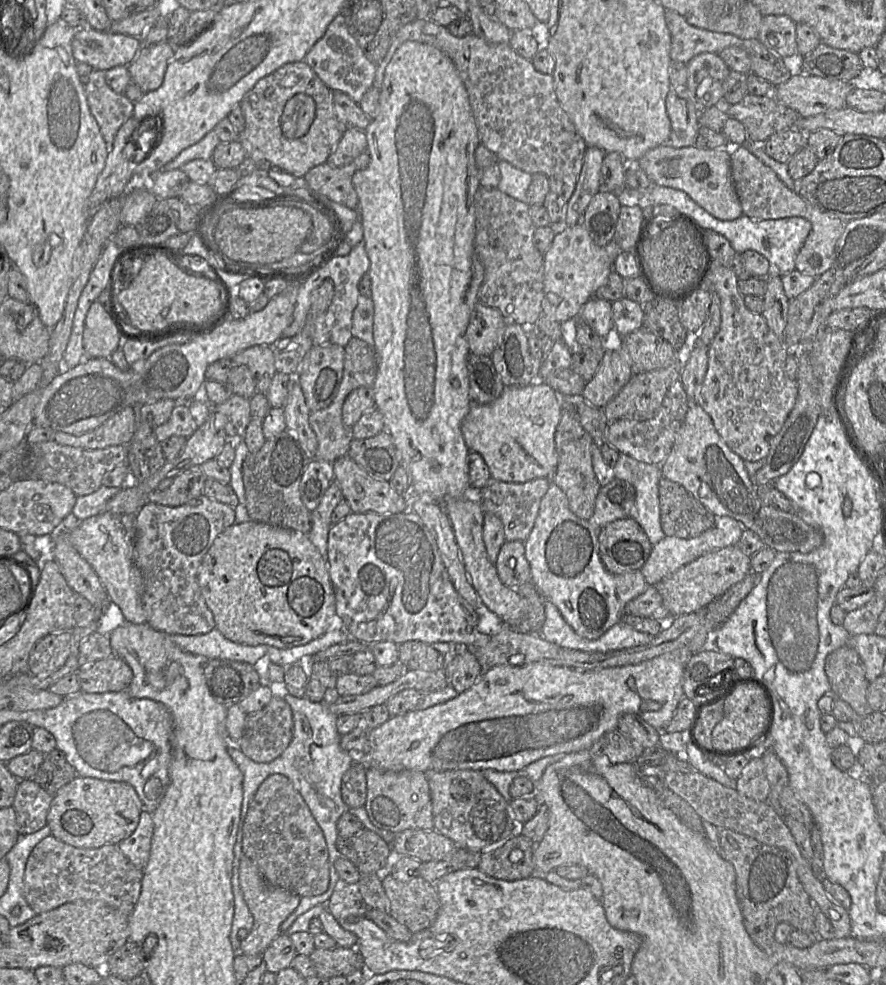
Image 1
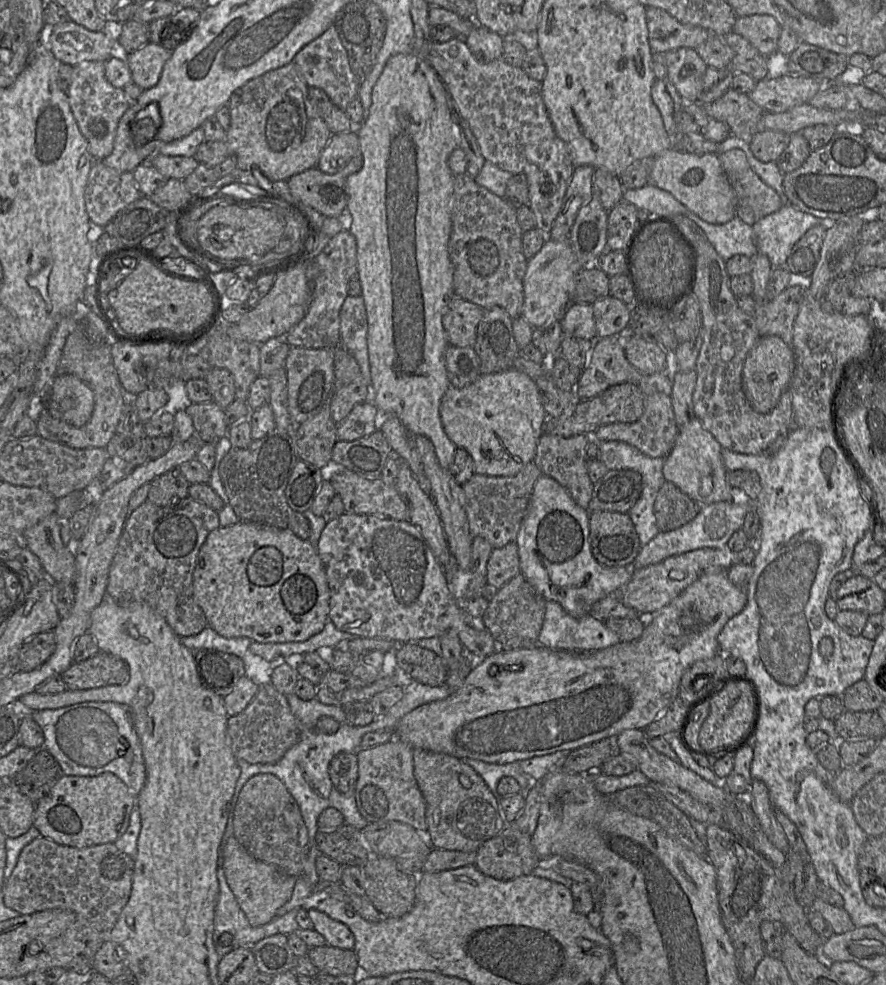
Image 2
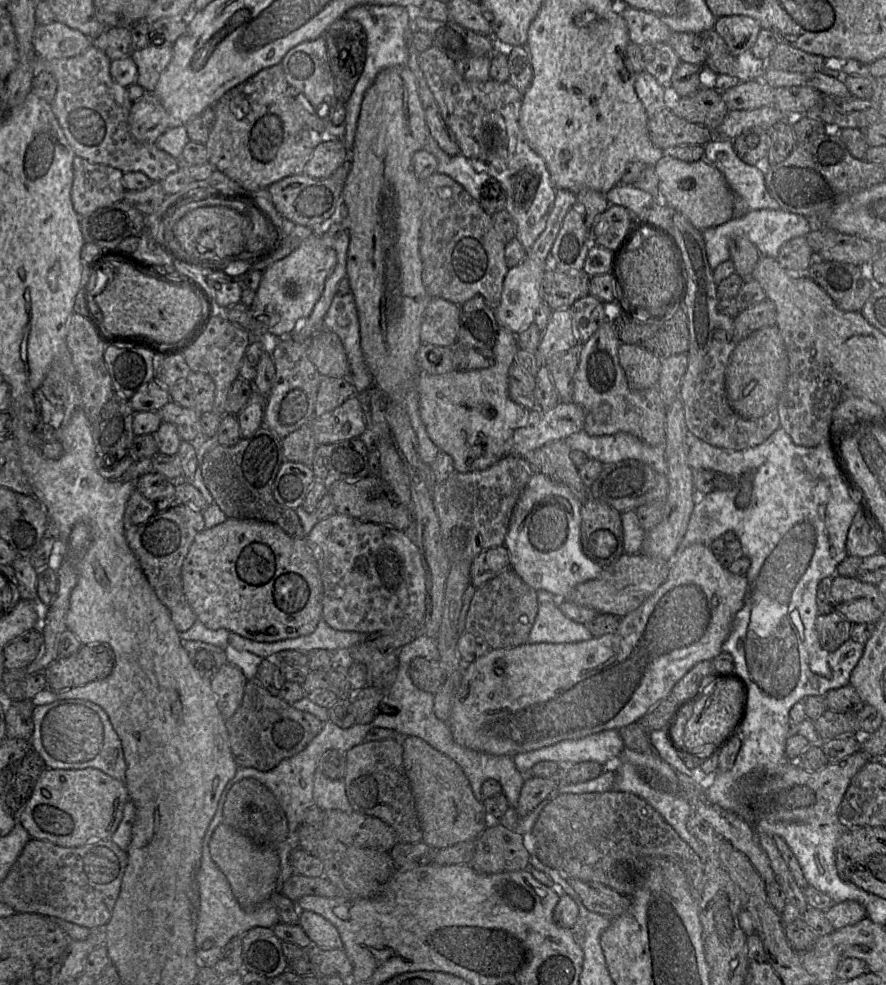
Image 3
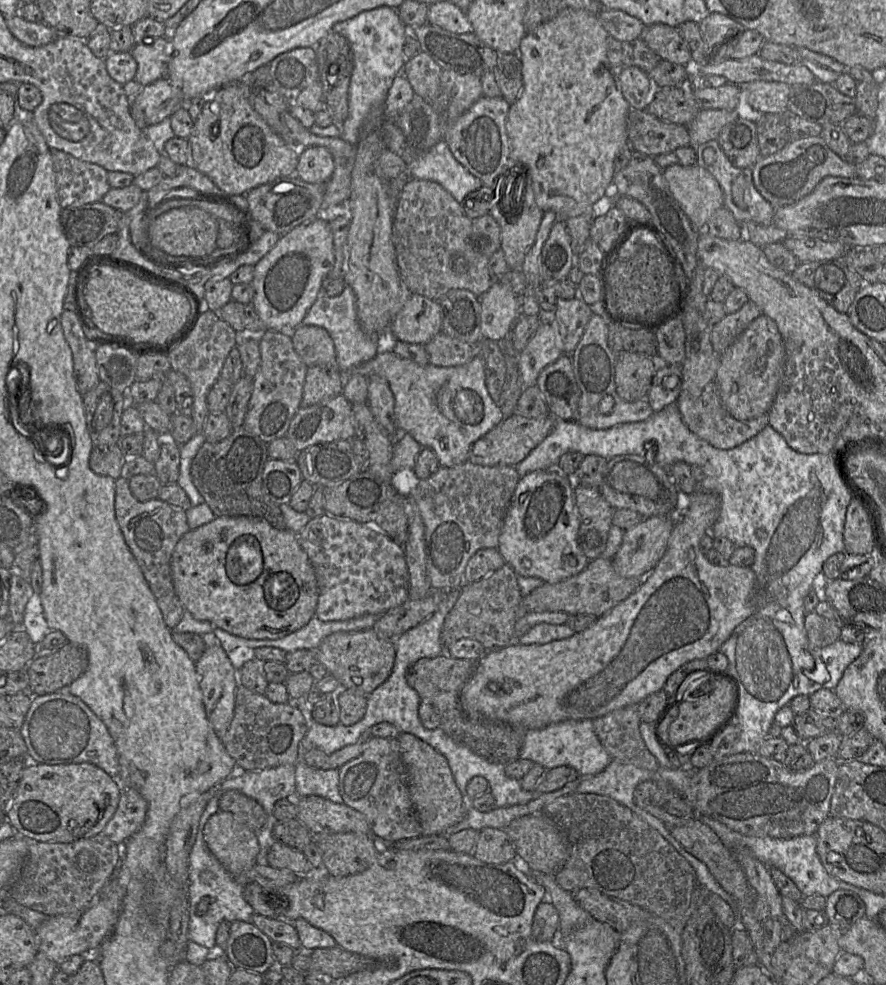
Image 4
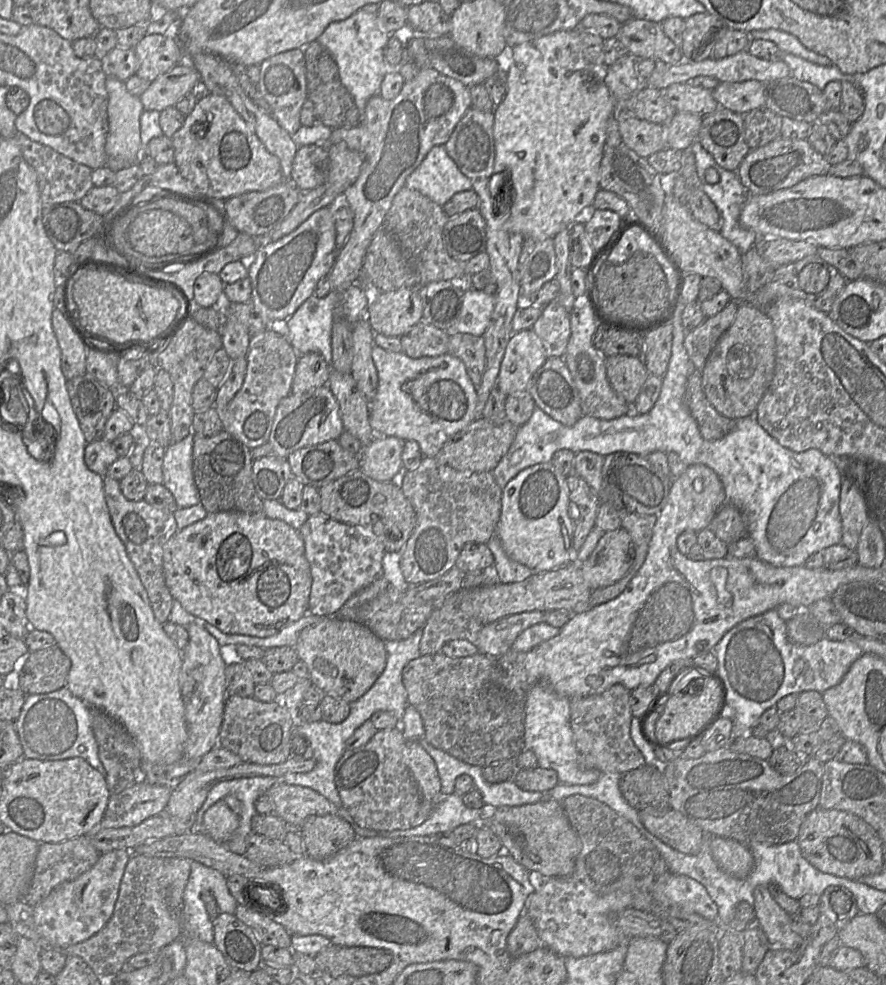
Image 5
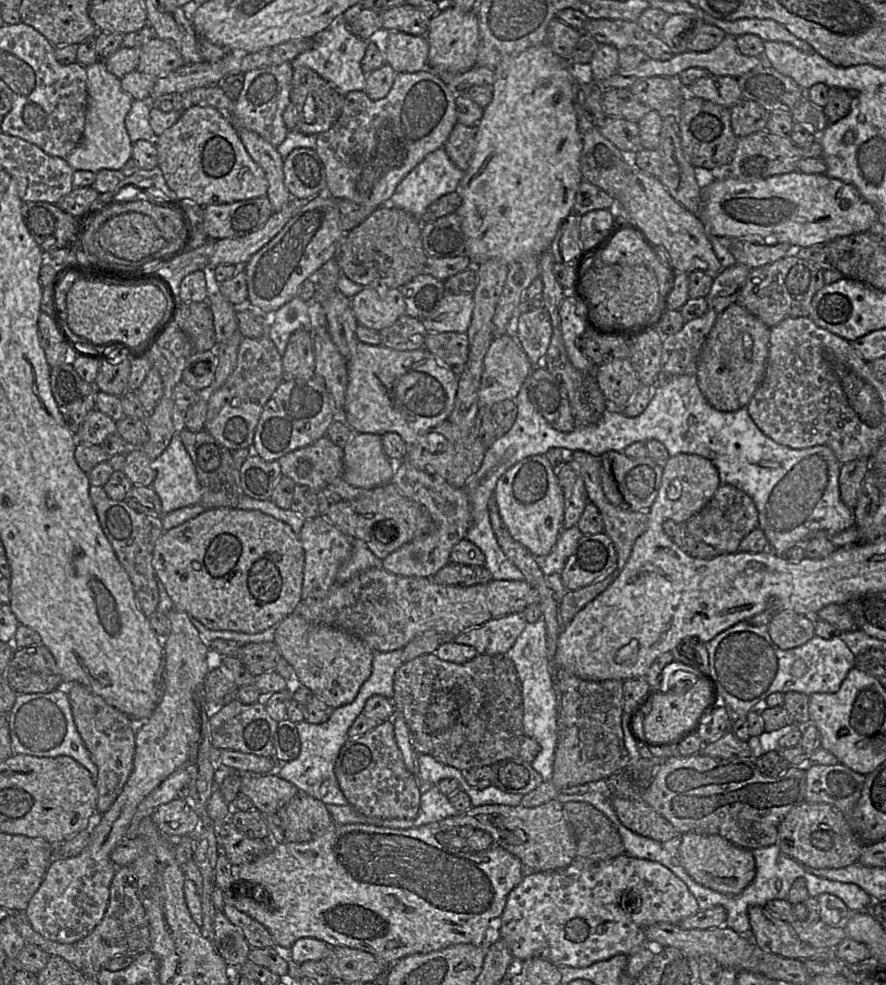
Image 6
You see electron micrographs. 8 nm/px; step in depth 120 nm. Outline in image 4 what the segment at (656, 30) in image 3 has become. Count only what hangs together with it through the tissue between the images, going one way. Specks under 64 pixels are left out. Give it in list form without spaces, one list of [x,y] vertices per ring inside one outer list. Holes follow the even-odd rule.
[[[603,9],[597,16],[608,34],[621,42],[639,39],[646,27],[639,19],[620,10]]]

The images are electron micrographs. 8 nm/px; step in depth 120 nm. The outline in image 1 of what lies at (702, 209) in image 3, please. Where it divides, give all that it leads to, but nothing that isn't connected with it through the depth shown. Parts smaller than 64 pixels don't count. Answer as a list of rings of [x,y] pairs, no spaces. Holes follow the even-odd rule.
[[[666,143],[647,151],[635,165],[647,174],[652,186],[681,190],[715,218],[731,221],[744,214],[732,180],[730,154],[731,148],[674,148]]]

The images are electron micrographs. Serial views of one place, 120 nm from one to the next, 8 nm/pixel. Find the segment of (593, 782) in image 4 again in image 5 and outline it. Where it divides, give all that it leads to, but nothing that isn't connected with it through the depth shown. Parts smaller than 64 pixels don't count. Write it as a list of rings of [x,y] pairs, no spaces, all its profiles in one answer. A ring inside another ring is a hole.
[[[604,772],[601,773],[597,781],[588,785],[566,785],[558,783],[546,795],[551,799],[559,801],[574,794],[595,798],[629,820],[638,829],[646,829],[640,821],[639,811],[633,808],[621,794],[619,789],[620,777],[620,773]]]

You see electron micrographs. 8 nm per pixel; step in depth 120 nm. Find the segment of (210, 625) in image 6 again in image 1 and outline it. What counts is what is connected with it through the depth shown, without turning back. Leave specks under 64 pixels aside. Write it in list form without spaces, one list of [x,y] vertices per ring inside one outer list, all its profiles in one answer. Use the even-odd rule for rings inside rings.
[[[255,521],[235,523],[226,528],[214,540],[204,555],[198,569],[197,581],[205,603],[213,614],[215,628],[218,629],[225,638],[238,644],[248,646],[266,645],[279,649],[289,649],[309,643],[323,635],[337,623],[335,593],[328,572],[327,560],[322,557],[309,538],[301,532]]]

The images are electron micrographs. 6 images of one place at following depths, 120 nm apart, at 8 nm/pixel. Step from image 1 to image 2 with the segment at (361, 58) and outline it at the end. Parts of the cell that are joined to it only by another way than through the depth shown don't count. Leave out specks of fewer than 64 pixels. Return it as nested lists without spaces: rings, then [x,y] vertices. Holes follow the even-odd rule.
[[[333,25],[320,37],[304,46],[291,63],[296,65],[309,87],[323,90],[331,102],[340,109],[345,110],[348,104],[357,98],[360,80],[350,67],[347,52]]]

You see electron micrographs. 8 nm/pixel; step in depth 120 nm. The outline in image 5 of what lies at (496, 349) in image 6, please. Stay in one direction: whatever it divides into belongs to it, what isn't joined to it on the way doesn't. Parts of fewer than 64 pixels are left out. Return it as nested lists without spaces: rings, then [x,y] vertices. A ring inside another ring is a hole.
[[[532,329],[514,332],[506,346],[495,388],[507,397],[515,392],[528,391],[530,379],[547,359],[543,344]]]

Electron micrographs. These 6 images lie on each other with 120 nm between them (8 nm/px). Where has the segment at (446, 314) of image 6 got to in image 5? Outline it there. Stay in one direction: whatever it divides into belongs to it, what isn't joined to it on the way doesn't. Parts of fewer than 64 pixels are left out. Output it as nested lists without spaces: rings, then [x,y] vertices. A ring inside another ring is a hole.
[[[469,289],[463,295],[459,314],[445,331],[448,335],[458,333],[480,337],[488,329],[495,307],[495,296]]]

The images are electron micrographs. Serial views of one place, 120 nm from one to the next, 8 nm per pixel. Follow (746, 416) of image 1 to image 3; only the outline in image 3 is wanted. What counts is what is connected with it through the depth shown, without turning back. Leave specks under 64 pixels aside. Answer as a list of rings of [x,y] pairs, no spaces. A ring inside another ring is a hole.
[[[675,211],[672,226],[664,228],[677,246],[687,272],[686,296],[683,309],[688,320],[688,366],[680,388],[684,419],[689,432],[713,446],[745,450],[767,440],[778,428],[777,409],[757,419],[745,419],[729,405],[725,390],[725,370],[731,353],[739,343],[735,340],[734,319],[718,310],[717,283],[714,280],[702,232],[680,212]]]

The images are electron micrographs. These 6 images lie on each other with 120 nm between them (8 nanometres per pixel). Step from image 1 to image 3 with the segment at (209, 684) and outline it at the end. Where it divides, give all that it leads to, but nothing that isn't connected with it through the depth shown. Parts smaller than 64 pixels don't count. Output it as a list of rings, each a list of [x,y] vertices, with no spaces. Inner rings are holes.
[[[182,641],[194,668],[207,679],[213,678],[218,670],[228,663],[224,649],[201,641]]]

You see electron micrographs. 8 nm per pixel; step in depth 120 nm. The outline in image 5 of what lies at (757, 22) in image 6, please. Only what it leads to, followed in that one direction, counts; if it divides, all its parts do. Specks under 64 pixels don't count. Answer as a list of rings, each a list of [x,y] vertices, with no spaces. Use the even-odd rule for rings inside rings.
[[[777,29],[754,30],[747,32],[752,39],[764,39],[774,42],[782,53],[790,53],[821,66],[832,65],[823,55],[806,48],[795,36]]]

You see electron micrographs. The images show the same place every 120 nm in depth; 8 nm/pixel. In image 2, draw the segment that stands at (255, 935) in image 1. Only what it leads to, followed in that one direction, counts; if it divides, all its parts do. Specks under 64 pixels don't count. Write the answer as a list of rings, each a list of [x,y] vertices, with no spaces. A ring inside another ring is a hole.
[[[234,835],[221,844],[221,851],[226,881],[249,923],[254,927],[269,923],[275,918],[277,910],[291,898],[297,878],[285,874],[272,864],[257,860]]]

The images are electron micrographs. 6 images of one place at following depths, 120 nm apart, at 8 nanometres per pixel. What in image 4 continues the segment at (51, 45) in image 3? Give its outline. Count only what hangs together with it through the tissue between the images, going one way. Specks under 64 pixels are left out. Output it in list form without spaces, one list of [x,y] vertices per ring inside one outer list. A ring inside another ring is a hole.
[[[18,13],[5,18],[11,34],[31,47],[40,47],[53,42],[60,34],[47,24],[30,22]]]

